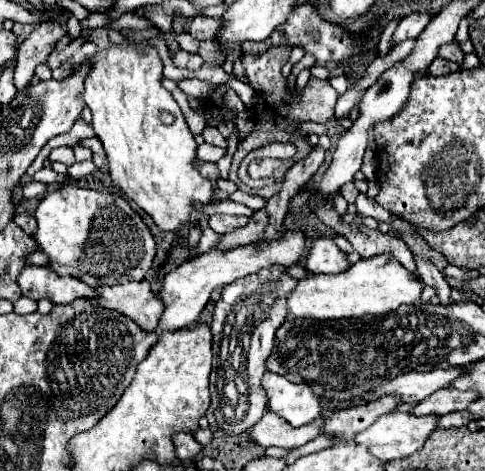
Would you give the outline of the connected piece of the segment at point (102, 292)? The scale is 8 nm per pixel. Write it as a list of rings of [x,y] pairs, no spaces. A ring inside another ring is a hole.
[[[130,281],[124,285],[100,287],[100,289],[96,289],[96,297],[90,301],[94,305],[126,313],[146,331],[156,327],[156,323],[164,311],[162,301],[154,297],[148,281],[138,281],[138,283]]]

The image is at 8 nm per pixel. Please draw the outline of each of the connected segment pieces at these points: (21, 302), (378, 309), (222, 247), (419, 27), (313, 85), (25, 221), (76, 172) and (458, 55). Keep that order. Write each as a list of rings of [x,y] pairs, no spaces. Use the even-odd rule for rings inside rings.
[[[21,297],[14,304],[14,312],[19,315],[25,315],[37,311],[37,301],[28,299],[26,297]]]
[[[390,255],[374,257],[370,261],[360,259],[346,271],[336,275],[306,275],[298,279],[298,285],[286,297],[288,319],[360,319],[364,315],[384,315],[396,311],[404,303],[414,303],[420,299],[422,281],[416,281],[396,259]]]
[[[266,209],[256,211],[244,227],[238,227],[238,229],[222,235],[214,249],[216,251],[230,251],[230,249],[240,247],[240,245],[252,245],[254,241],[258,241],[262,237],[262,231],[266,227],[266,221],[268,221]]]
[[[412,13],[412,15],[404,17],[398,23],[398,27],[396,27],[396,31],[394,31],[392,39],[390,39],[392,47],[398,45],[398,43],[402,43],[404,39],[416,39],[424,31],[424,27],[428,23],[430,23],[430,15],[428,13]]]
[[[278,45],[278,47],[270,47],[264,55],[248,55],[242,59],[244,69],[248,73],[250,85],[256,91],[254,97],[254,123],[256,129],[238,143],[236,153],[232,155],[232,167],[230,167],[230,181],[234,181],[238,185],[238,189],[246,191],[246,185],[240,183],[238,179],[238,167],[240,161],[254,149],[260,149],[262,145],[270,145],[270,143],[280,143],[280,141],[292,141],[298,145],[298,153],[294,157],[294,161],[288,161],[286,169],[290,165],[294,165],[296,161],[300,161],[302,157],[306,157],[306,153],[310,151],[310,145],[306,143],[306,137],[302,137],[300,133],[294,131],[294,127],[302,121],[316,121],[316,123],[326,123],[328,119],[334,117],[334,105],[338,101],[338,93],[336,89],[328,83],[328,81],[320,81],[316,77],[310,77],[308,85],[304,87],[304,95],[300,95],[300,99],[296,99],[292,93],[286,93],[286,79],[282,77],[282,67],[290,57],[290,47],[288,45]]]
[[[27,212],[17,214],[14,221],[18,224],[27,234],[33,235],[37,229],[37,222],[35,218]]]
[[[84,161],[84,163],[74,163],[72,167],[68,167],[68,175],[70,177],[84,177],[84,175],[88,175],[88,173],[92,173],[96,167],[94,167],[94,163],[90,163],[90,161]]]
[[[452,41],[452,43],[448,43],[448,45],[442,45],[442,47],[438,49],[438,57],[442,57],[442,59],[448,59],[448,61],[454,61],[454,63],[462,63],[462,59],[464,59],[464,53],[460,51],[460,45],[458,45],[456,41]]]

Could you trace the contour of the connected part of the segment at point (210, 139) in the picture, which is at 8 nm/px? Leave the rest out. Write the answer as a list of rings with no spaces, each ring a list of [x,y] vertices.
[[[206,126],[202,132],[202,136],[206,143],[227,149],[228,141],[225,139],[216,127]]]

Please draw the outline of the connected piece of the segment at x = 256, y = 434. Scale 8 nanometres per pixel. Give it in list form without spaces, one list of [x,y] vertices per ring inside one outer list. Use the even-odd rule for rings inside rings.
[[[266,409],[262,419],[258,423],[254,423],[246,433],[260,447],[292,449],[292,447],[300,447],[300,445],[312,441],[320,433],[318,429],[322,429],[322,417],[320,417],[320,421],[312,421],[306,427],[294,429],[294,427],[286,425],[286,421],[282,421],[278,417],[278,413]]]

